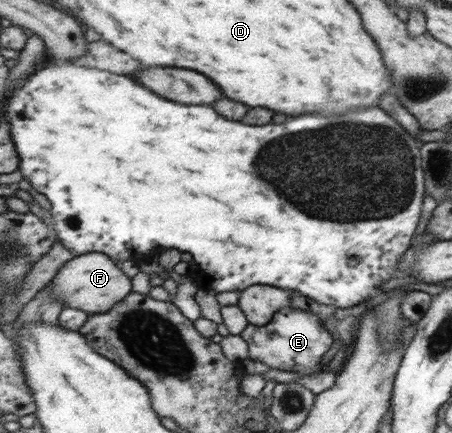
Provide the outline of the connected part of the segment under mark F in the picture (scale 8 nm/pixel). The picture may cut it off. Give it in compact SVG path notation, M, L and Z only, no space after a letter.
M100 252L77 255L60 269L51 284L51 298L55 302L90 314L105 314L111 311L133 292L131 278L121 270L120 264L108 254Z

